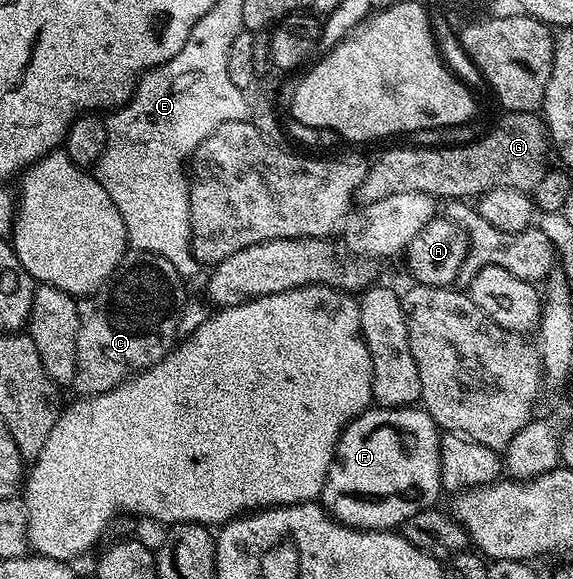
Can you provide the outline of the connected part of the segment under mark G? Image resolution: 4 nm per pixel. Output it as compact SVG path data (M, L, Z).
M514 111L502 116L482 139L465 143L462 147L393 147L390 151L383 152L377 160L372 160L356 198L361 203L370 203L383 201L383 197L391 197L394 193L427 193L441 201L465 201L470 197L480 197L492 187L533 192L535 185L543 181L545 172L551 167L551 140L545 130L542 116L531 111Z

